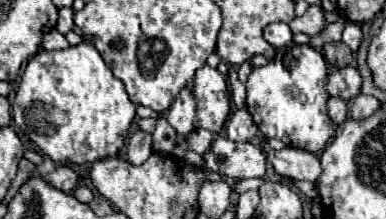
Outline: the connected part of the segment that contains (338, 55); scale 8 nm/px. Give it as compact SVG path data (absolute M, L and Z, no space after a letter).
M343 42L327 44L323 48L323 54L325 54L325 60L329 62L331 68L343 68L345 64L353 64L353 52Z

